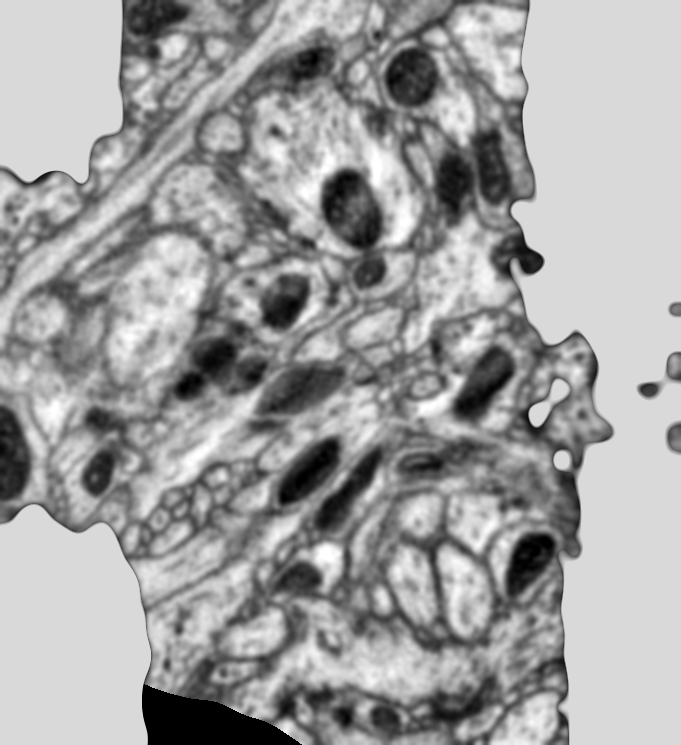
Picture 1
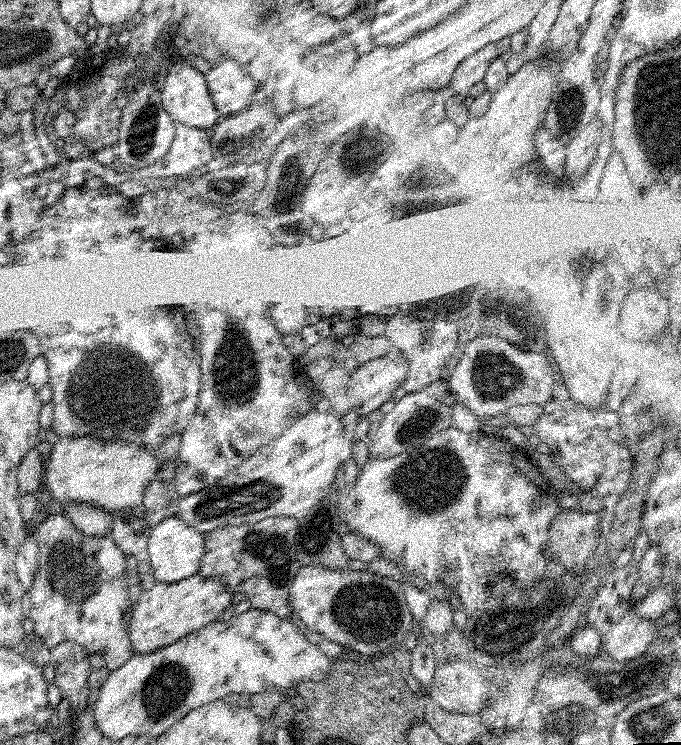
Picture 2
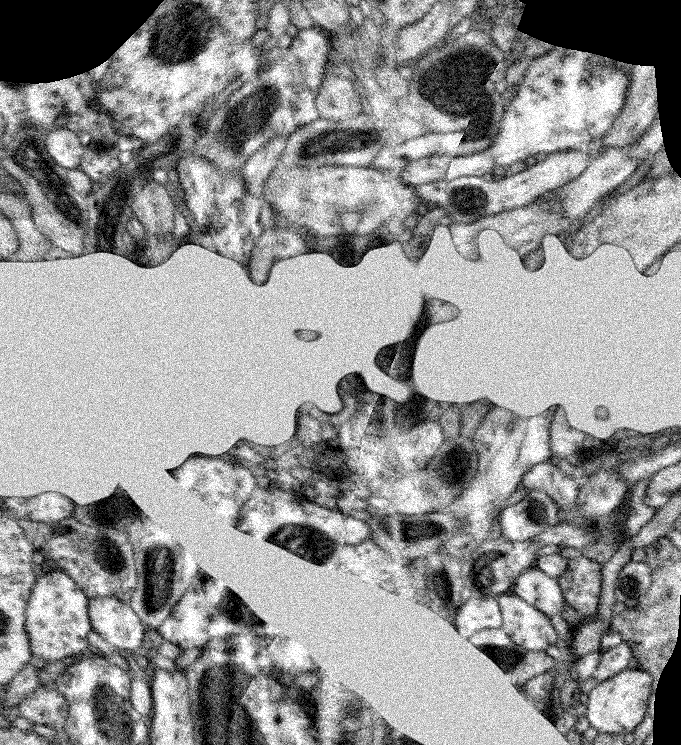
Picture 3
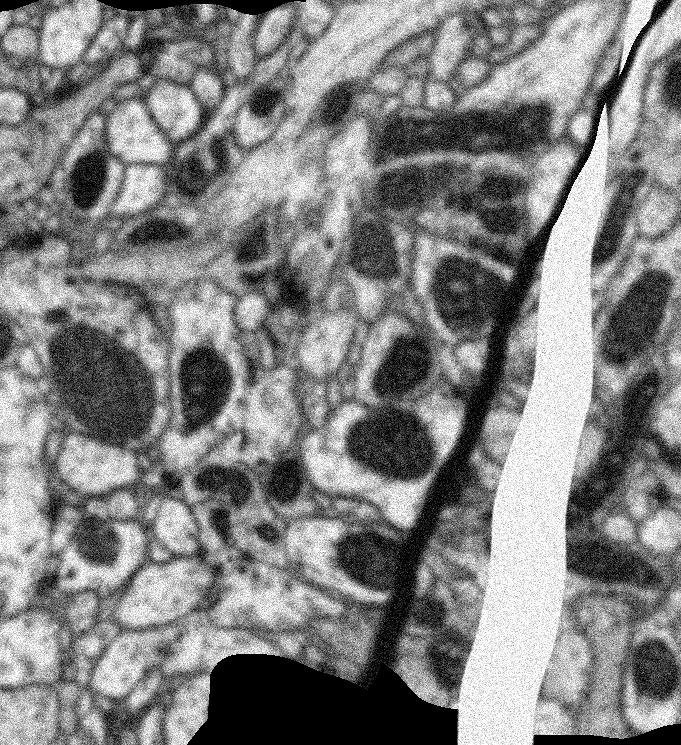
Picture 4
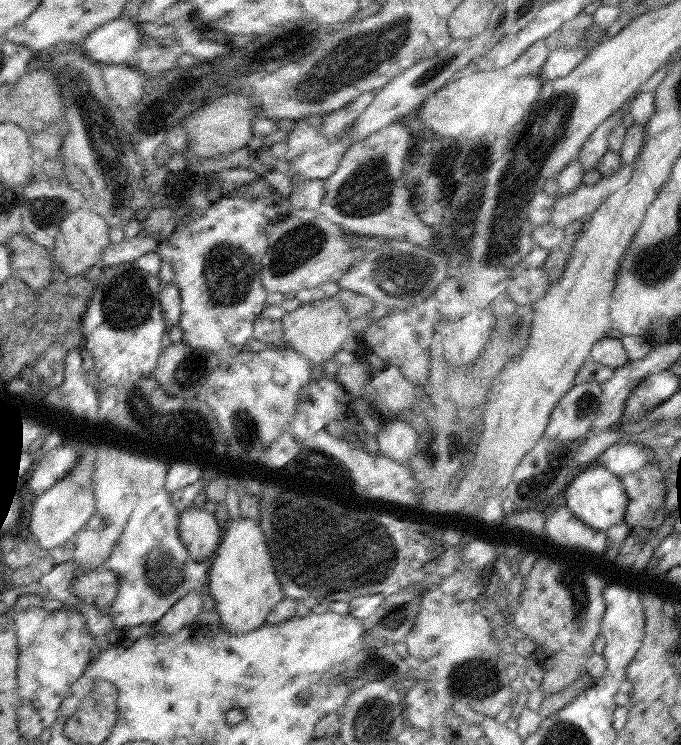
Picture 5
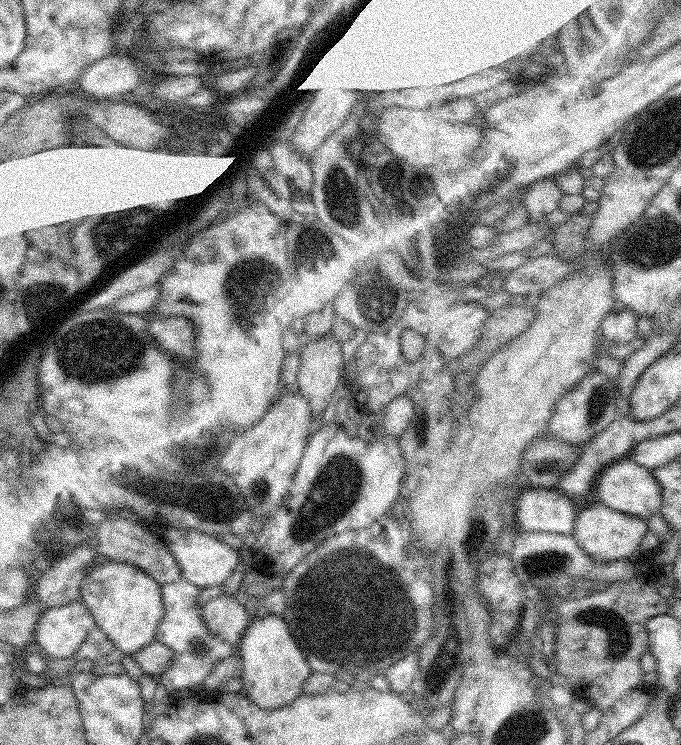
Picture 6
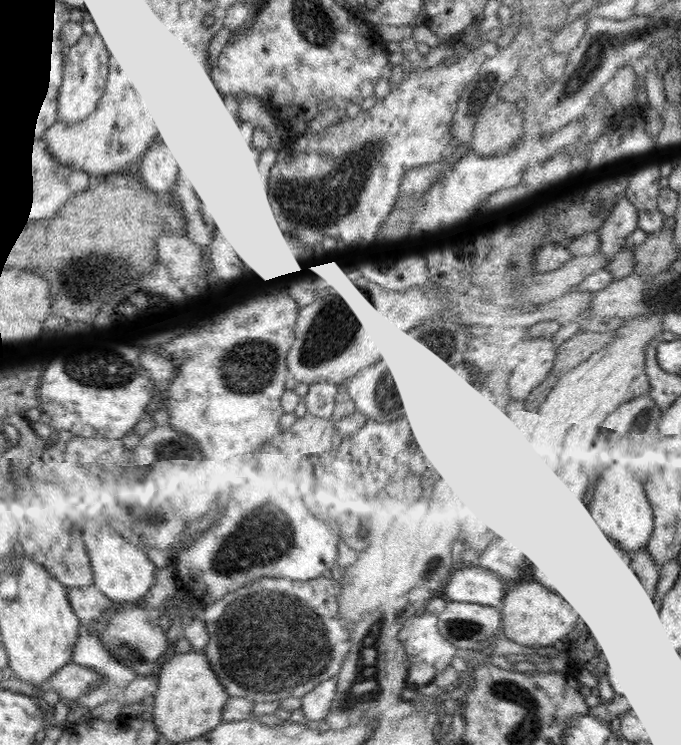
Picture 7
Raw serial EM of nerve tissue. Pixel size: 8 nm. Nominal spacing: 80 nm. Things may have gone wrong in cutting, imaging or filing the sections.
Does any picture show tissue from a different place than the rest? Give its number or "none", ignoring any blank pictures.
none

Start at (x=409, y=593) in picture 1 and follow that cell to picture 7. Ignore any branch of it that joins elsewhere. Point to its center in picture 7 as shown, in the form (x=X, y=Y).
(x=619, y=505)

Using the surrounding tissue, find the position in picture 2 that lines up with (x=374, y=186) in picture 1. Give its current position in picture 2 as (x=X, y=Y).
(x=411, y=509)

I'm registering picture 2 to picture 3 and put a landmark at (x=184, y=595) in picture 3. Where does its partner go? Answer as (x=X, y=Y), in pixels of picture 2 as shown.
(x=228, y=469)

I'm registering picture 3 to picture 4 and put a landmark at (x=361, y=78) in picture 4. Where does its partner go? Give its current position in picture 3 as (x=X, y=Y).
(x=475, y=437)

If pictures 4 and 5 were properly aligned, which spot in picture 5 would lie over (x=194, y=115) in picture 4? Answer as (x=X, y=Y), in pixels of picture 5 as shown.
(x=587, y=470)

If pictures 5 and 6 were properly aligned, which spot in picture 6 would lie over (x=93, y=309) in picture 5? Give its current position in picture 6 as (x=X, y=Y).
(x=47, y=367)

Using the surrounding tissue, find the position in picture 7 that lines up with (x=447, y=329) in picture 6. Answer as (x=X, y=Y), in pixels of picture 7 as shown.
(x=518, y=359)

